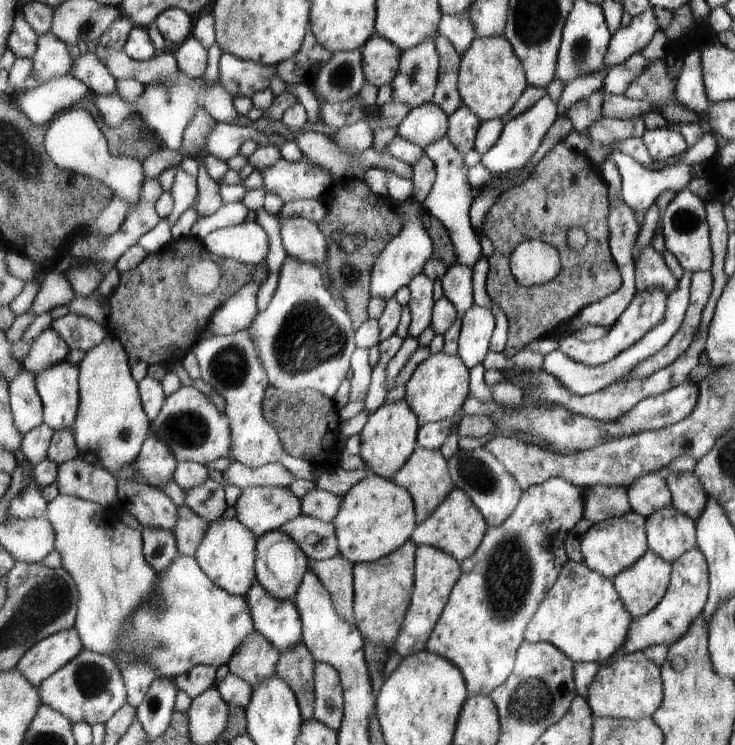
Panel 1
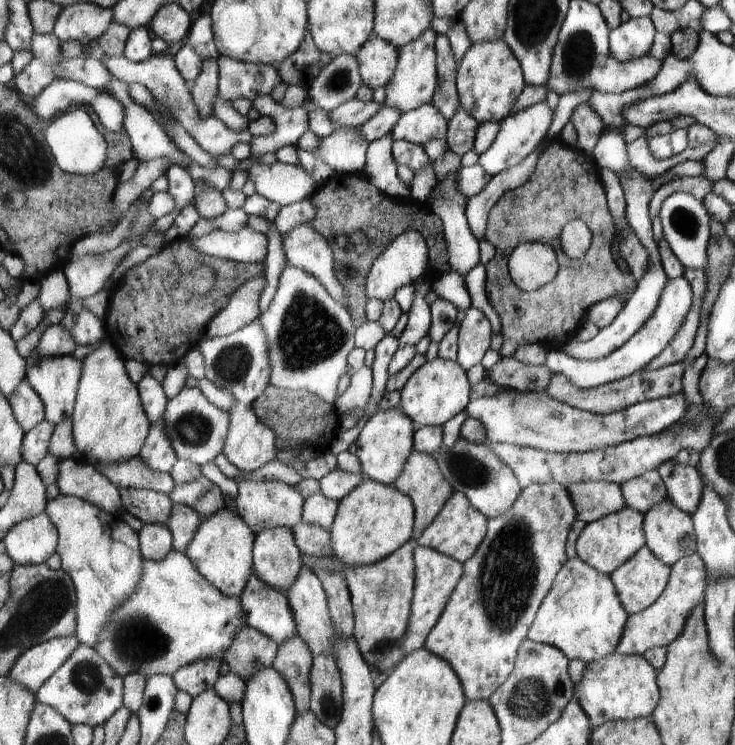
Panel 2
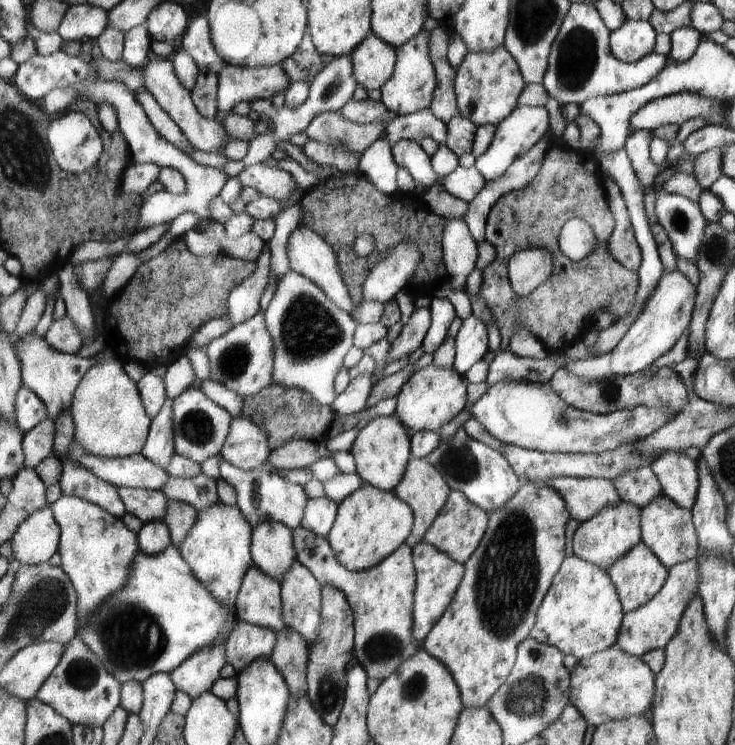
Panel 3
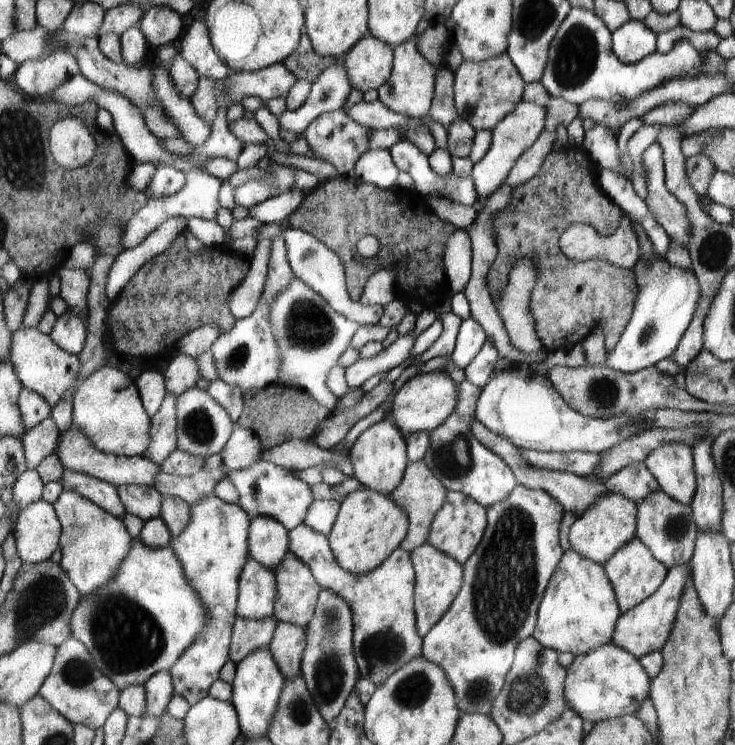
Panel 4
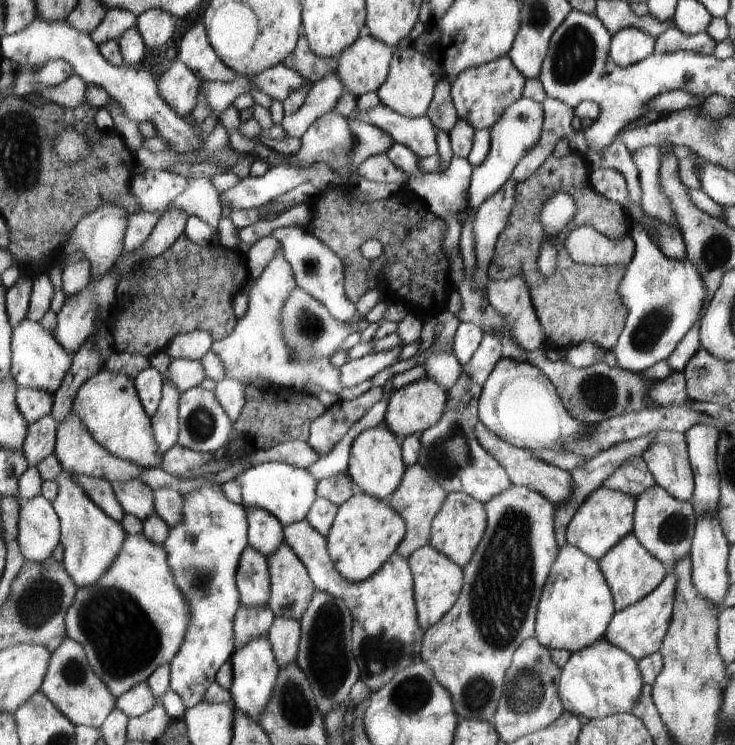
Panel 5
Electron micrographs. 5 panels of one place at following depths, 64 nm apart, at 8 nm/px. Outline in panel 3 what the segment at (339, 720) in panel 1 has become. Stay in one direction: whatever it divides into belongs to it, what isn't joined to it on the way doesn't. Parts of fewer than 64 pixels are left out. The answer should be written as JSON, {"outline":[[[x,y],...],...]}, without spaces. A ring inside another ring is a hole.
{"outline":[[[334,586],[323,589],[323,624],[317,642],[311,646],[309,655],[308,694],[311,704],[319,712],[321,718],[334,727],[341,716],[348,690],[349,662],[356,644],[355,618],[351,603],[345,594]]]}

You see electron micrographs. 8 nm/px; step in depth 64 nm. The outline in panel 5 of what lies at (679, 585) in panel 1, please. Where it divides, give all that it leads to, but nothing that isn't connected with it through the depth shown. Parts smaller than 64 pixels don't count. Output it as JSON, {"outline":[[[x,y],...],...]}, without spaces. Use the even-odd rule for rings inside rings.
{"outline":[[[668,569],[665,578],[653,592],[646,594],[631,606],[616,611],[607,632],[604,634],[604,639],[613,643],[613,646],[624,650],[625,654],[629,654],[635,662],[658,652],[669,624],[669,618],[671,618],[673,586],[675,586],[675,578],[673,578],[673,572]]]}

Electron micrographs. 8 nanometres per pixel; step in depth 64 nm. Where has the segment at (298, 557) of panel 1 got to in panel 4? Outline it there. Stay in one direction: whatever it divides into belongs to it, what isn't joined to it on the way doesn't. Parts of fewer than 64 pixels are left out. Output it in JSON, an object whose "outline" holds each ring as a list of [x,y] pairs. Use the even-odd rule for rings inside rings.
{"outline":[[[257,516],[252,519],[249,538],[250,556],[264,563],[269,570],[277,570],[289,554],[290,530],[275,518]]]}

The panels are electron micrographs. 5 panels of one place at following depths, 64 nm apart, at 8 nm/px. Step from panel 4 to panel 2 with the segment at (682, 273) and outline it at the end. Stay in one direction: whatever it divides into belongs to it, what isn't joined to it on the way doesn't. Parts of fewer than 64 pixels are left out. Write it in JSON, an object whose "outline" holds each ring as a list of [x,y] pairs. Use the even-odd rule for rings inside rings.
{"outline":[[[683,275],[671,280],[666,279],[665,286],[661,288],[657,306],[645,318],[645,324],[641,324],[641,328],[637,328],[637,332],[633,332],[629,340],[625,340],[625,344],[621,344],[609,356],[599,360],[581,361],[569,357],[560,349],[552,348],[546,362],[547,368],[552,374],[563,374],[569,382],[573,382],[573,386],[582,387],[583,390],[631,376],[644,369],[677,334],[677,330],[685,320],[685,315],[691,308],[691,297],[691,288]]]}

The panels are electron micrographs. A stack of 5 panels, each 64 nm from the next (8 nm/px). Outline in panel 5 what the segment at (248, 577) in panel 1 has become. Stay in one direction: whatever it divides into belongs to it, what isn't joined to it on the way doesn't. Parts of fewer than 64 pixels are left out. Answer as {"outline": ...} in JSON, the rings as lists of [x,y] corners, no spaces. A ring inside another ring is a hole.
{"outline":[[[207,482],[183,496],[183,522],[171,528],[163,544],[177,586],[181,587],[191,608],[189,633],[171,662],[171,688],[183,698],[188,709],[204,701],[217,674],[236,650],[234,626],[242,604],[237,570],[240,570],[241,556],[249,545],[249,517],[243,504],[235,504],[225,497],[221,485],[223,482]]]}

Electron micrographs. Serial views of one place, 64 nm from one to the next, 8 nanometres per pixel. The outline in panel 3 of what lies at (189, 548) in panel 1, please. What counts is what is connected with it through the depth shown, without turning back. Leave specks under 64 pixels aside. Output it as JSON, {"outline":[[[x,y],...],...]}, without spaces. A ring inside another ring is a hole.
{"outline":[[[170,500],[168,504],[168,513],[165,516],[165,522],[169,526],[174,544],[179,548],[187,540],[191,528],[197,522],[198,510],[191,504],[179,500]]]}

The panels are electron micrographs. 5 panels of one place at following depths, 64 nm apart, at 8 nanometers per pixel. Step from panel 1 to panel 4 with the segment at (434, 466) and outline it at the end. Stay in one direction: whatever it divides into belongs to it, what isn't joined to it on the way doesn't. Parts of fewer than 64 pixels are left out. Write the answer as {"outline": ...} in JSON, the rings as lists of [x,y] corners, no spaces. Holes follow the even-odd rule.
{"outline":[[[424,460],[409,464],[404,480],[401,481],[399,488],[391,495],[393,502],[403,508],[405,514],[409,515],[409,522],[411,522],[408,537],[402,542],[400,548],[407,550],[407,552],[413,552],[416,548],[428,542],[434,518],[443,508],[445,501],[448,500],[448,493],[449,491],[445,488],[444,482],[441,482],[436,474],[433,474],[433,470],[429,468],[428,463]]]}

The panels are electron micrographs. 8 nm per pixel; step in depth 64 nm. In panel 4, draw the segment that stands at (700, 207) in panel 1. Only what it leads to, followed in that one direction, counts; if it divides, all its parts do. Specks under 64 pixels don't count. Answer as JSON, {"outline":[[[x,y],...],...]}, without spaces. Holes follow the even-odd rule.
{"outline":[[[658,142],[645,148],[641,156],[643,172],[645,172],[645,208],[651,213],[653,220],[663,227],[669,240],[673,244],[679,244],[683,250],[689,246],[689,222],[685,214],[685,206],[679,204],[677,198],[673,198],[664,187],[662,169],[662,150]]]}

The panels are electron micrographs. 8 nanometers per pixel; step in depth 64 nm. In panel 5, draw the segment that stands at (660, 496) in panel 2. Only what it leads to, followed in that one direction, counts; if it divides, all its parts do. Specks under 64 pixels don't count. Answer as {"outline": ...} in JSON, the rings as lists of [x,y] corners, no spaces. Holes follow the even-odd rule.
{"outline":[[[635,456],[625,460],[621,466],[617,466],[615,472],[604,481],[603,485],[635,499],[637,494],[655,484],[643,459]]]}

